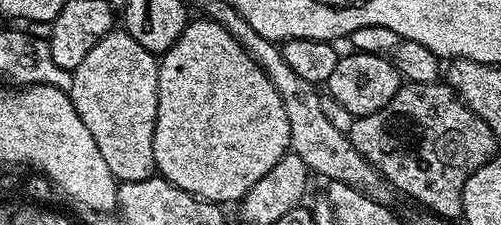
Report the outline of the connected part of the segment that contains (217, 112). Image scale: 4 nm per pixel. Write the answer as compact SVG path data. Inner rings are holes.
M199 16L199 19L188 21L186 28L181 32L181 36L169 48L167 53L162 55L159 62L159 83L157 84L157 124L155 125L155 135L153 136L153 156L155 157L156 171L167 181L172 182L177 188L189 192L194 198L203 198L206 202L224 204L223 202L238 203L277 164L283 155L288 153L291 145L289 136L289 116L285 116L285 104L281 104L281 96L273 84L258 64L249 56L249 52L241 45L232 34L219 22L213 22L206 16Z

